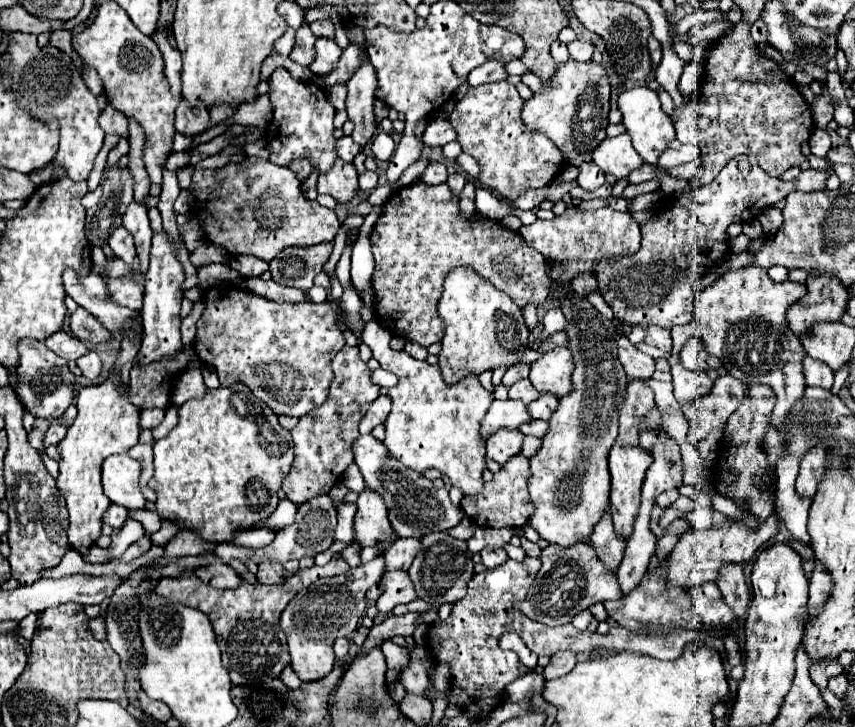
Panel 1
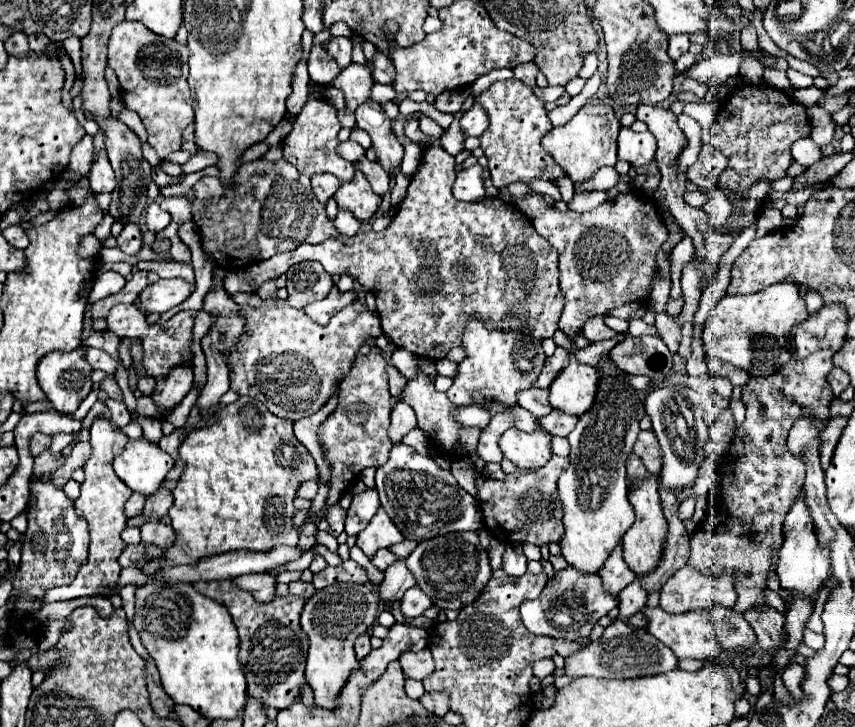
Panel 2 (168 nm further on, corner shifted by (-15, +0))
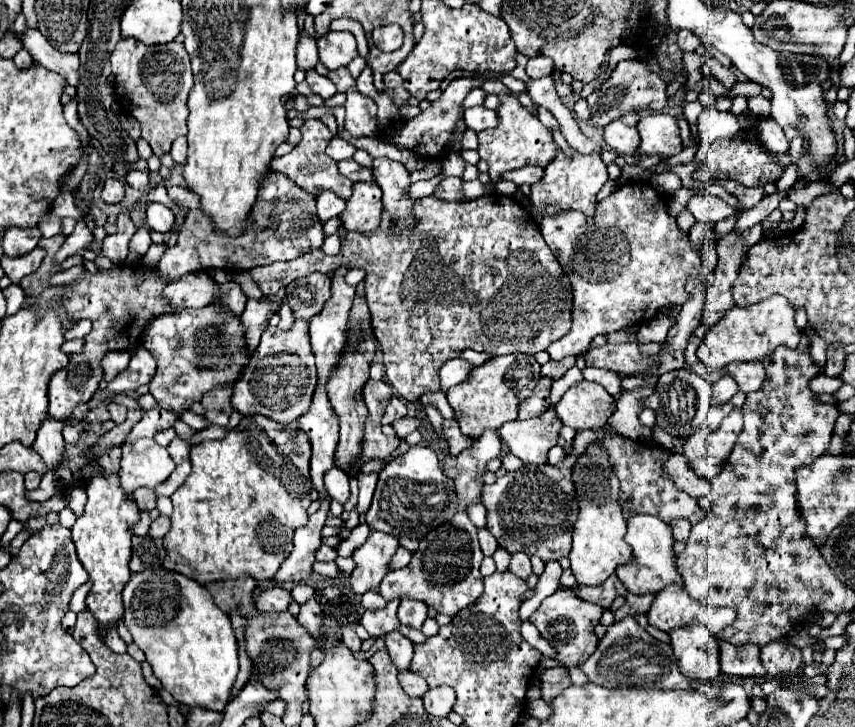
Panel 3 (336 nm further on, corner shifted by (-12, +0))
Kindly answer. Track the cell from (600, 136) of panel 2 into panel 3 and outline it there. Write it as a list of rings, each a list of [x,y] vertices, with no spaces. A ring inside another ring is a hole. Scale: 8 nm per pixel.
[[[573,149],[573,155],[565,155],[559,151],[555,159],[545,167],[545,177],[539,183],[531,185],[529,201],[537,207],[545,207],[547,213],[577,209],[591,217],[595,213],[597,203],[595,195],[599,193],[603,183],[607,183],[607,165],[603,163],[601,153],[583,155],[577,149]]]

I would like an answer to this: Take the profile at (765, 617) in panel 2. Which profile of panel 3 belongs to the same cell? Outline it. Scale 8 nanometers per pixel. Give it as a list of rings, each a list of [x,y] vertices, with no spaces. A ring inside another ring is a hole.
[[[787,639],[769,641],[761,645],[761,663],[771,677],[795,673],[801,665],[801,651],[797,647],[789,647]]]

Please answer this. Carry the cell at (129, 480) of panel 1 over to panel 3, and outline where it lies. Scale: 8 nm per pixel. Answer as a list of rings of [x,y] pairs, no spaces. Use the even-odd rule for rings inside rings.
[[[153,439],[123,443],[121,451],[119,479],[127,493],[133,493],[137,487],[157,487],[175,471],[175,461],[169,457],[167,449]]]

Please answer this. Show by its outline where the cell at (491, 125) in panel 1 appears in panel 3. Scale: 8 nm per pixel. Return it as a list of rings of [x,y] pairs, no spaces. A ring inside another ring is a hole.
[[[501,93],[499,95],[501,105],[497,107],[499,125],[495,129],[485,129],[479,133],[479,155],[483,161],[489,163],[489,175],[491,183],[499,183],[507,171],[525,167],[525,165],[537,165],[545,167],[557,153],[557,145],[551,137],[551,131],[525,107],[519,103],[517,93]]]

